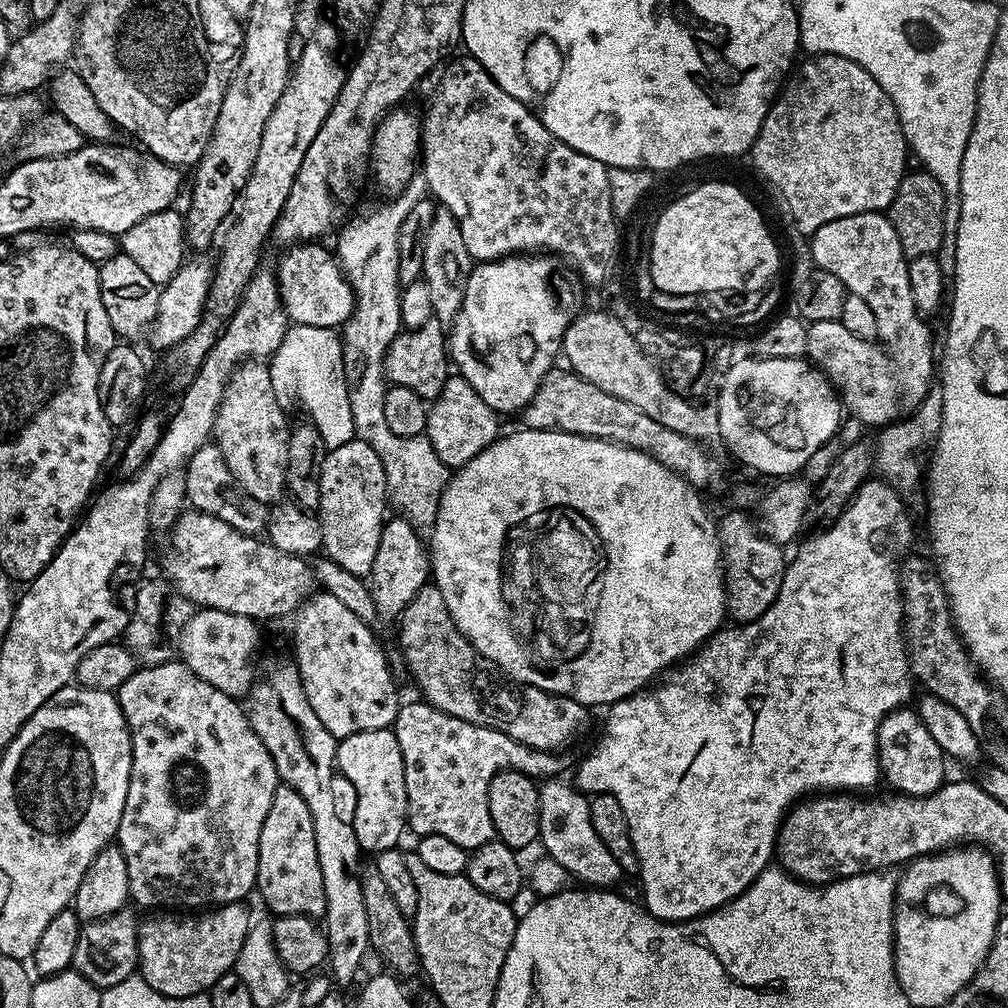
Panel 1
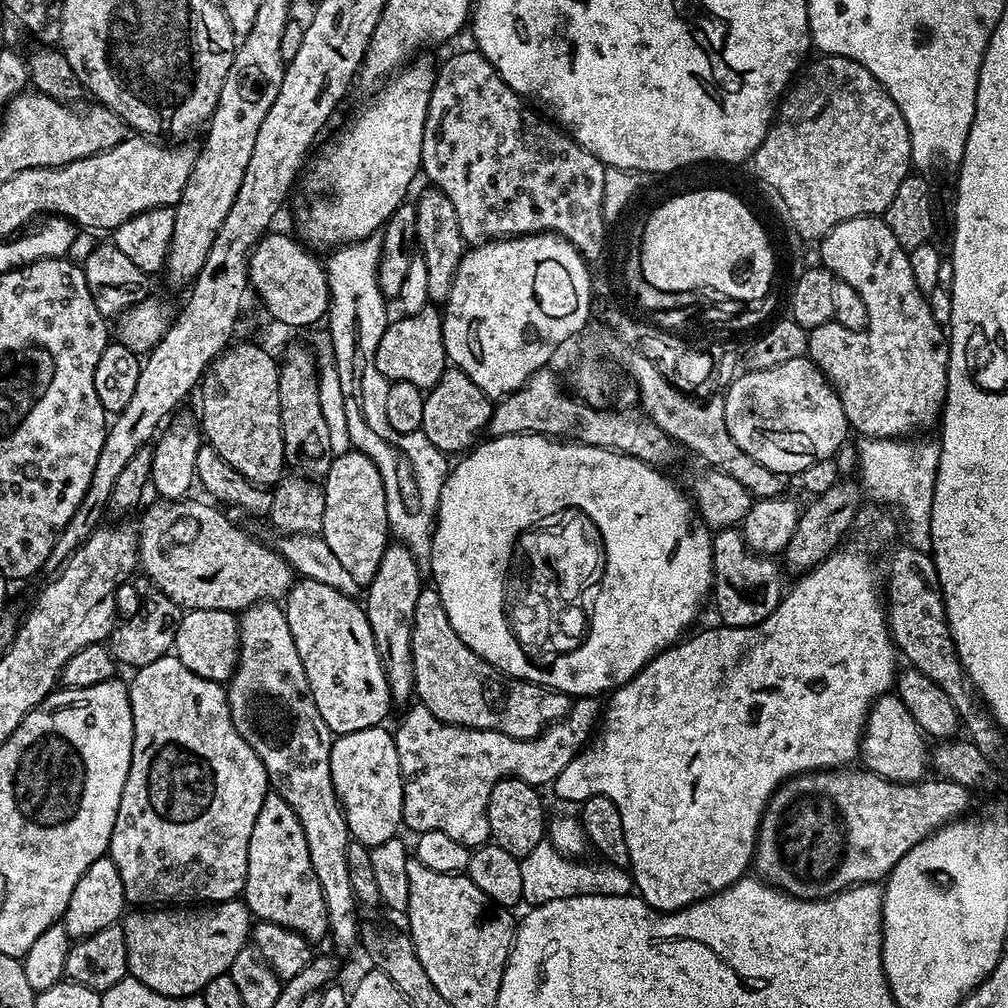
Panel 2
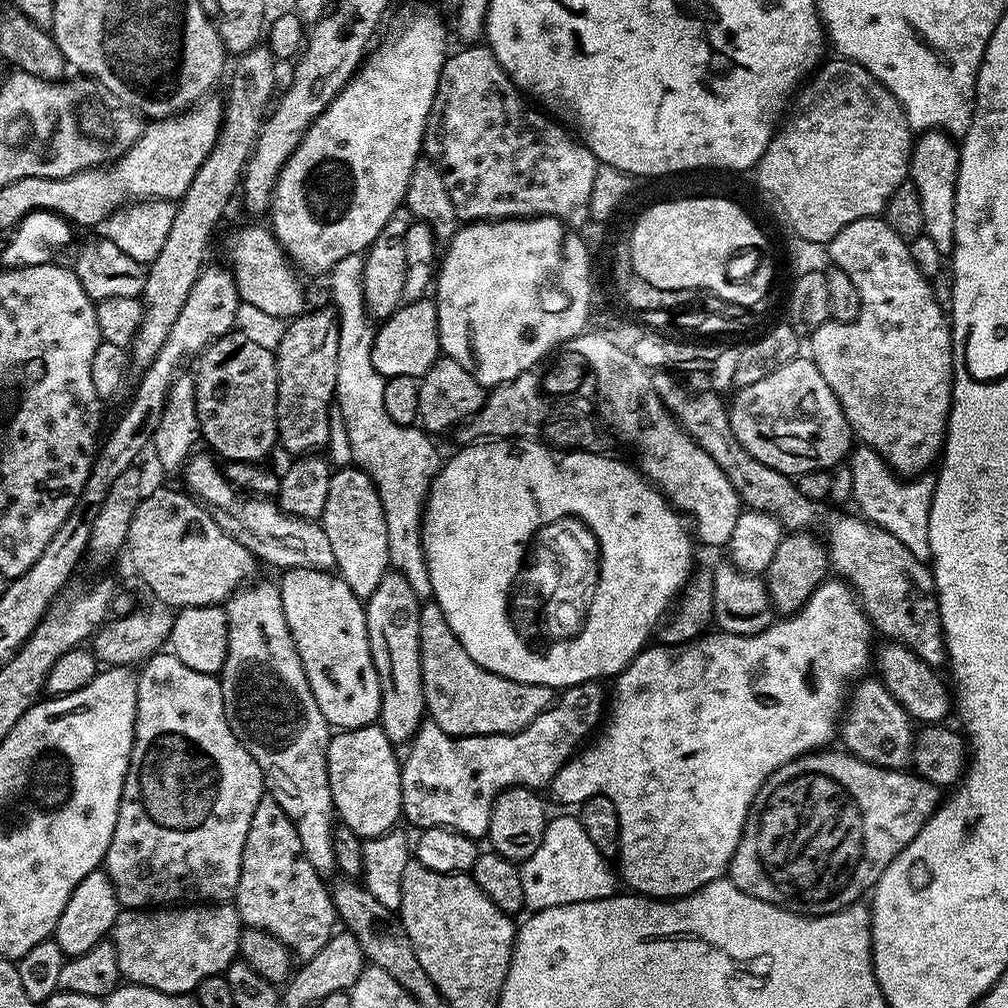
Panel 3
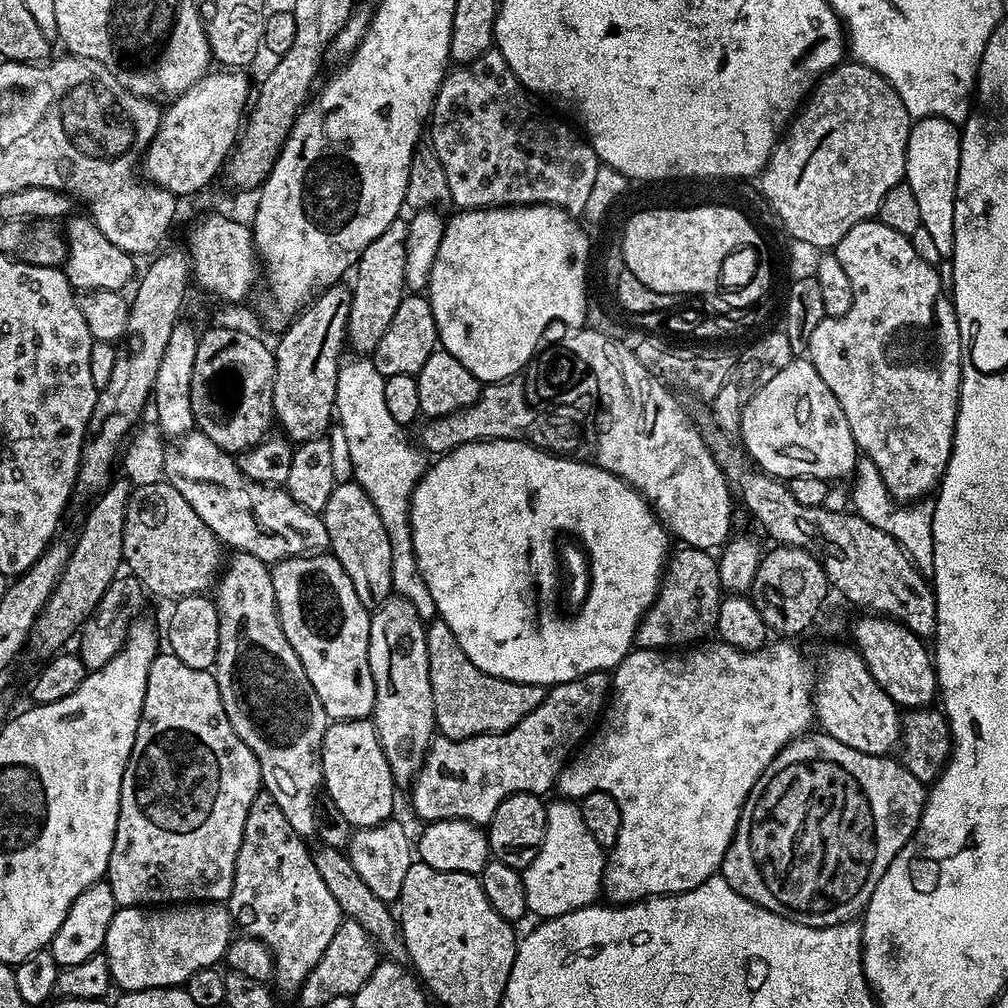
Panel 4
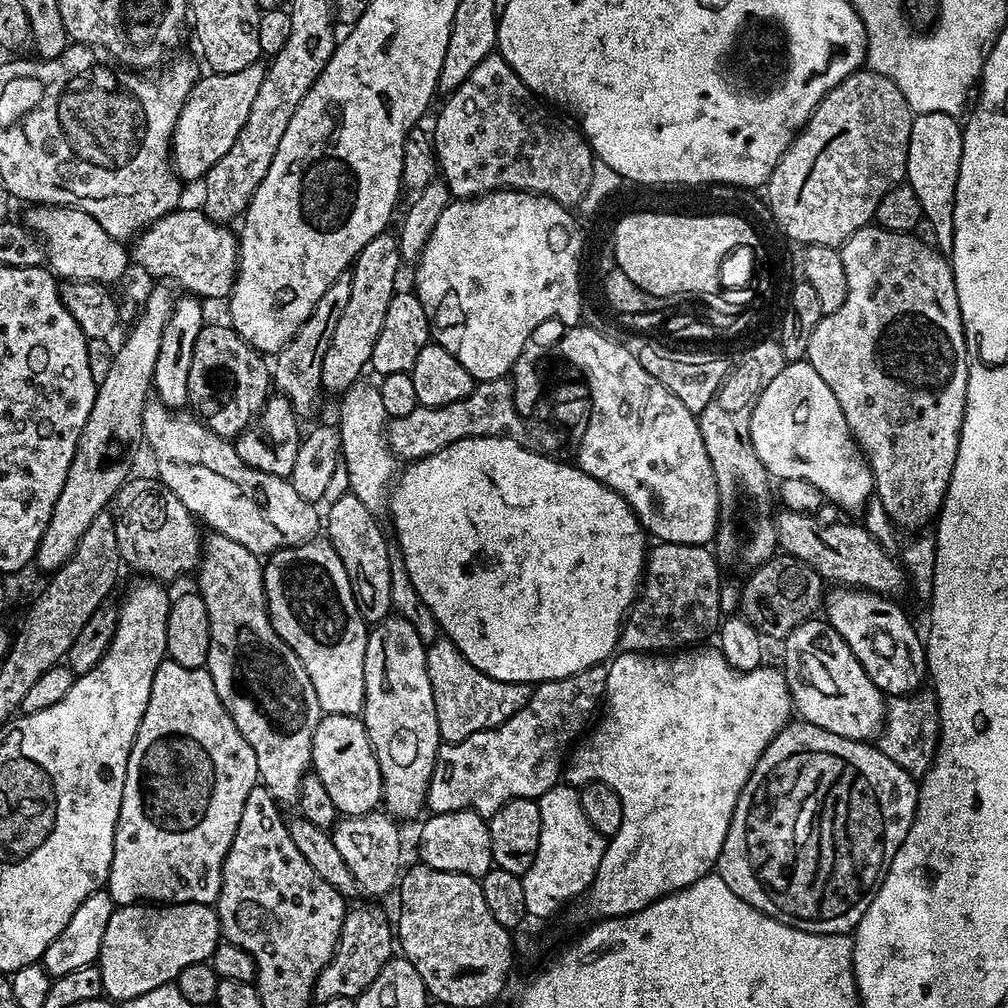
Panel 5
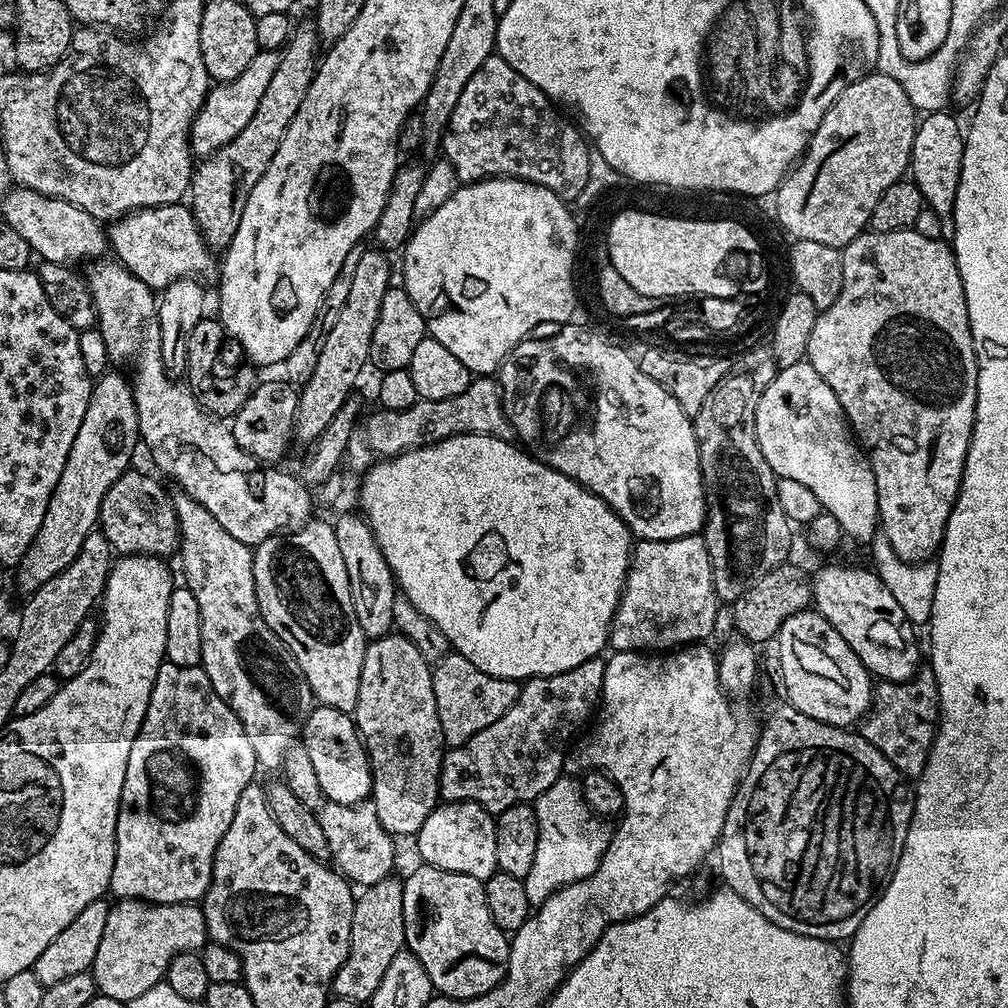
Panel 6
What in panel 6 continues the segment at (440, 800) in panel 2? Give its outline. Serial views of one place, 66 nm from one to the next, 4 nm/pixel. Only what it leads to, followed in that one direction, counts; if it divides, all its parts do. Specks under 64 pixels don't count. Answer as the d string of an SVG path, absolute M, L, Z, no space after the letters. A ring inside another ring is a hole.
M603 659L587 660L582 662L582 666L574 666L574 670L566 670L562 674L550 674L549 676L533 676L531 680L523 681L520 684L520 697L516 699L516 704L510 706L510 710L506 710L506 714L502 714L502 718L498 718L498 722L486 726L486 730L478 730L478 734L474 734L465 744L457 748L448 748L444 753L444 761L440 767L440 800L457 804L458 802L474 802L480 804L487 812L499 814L506 811L510 806L515 804L526 804L534 802L546 790L550 790L550 786L554 786L554 782L561 779L564 772L564 761L570 751L570 745L573 743L576 731L587 722L592 716L592 711L597 711L598 705L601 703L604 695L604 679L606 678L606 663Z

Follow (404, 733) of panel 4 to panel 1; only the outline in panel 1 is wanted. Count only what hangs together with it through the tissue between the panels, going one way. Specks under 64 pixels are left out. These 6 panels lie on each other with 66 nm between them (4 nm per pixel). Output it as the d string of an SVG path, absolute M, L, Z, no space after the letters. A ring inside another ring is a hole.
M403 518L389 519L378 542L378 554L374 558L370 587L377 617L395 621L406 606L430 580L430 552L426 540L416 527Z

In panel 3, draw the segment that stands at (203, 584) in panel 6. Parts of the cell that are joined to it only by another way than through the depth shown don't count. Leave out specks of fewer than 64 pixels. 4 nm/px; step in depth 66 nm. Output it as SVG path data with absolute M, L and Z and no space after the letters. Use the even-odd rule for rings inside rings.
M249 582L237 588L236 593L233 596L229 596L223 605L223 610L226 614L226 626L228 627L228 645L226 646L226 662L218 673L218 679L222 686L222 702L226 710L226 718L230 722L230 730L234 730L234 734L242 742L242 746L246 746L246 750L250 750L254 762L258 762L260 772L264 775L264 786L267 795L272 796L274 802L278 802L278 806L282 806L282 810L286 810L286 818L290 818L290 822L294 822L294 830L298 830L298 842L302 842L302 854L310 862L310 866L314 866L314 870L321 874L327 874L327 872L335 873L337 866L334 856L334 838L332 837L334 809L332 807L332 795L330 794L330 782L328 781L330 725L326 722L322 710L318 710L318 702L314 702L314 690L310 690L310 682L306 678L306 670L302 666L300 655L294 646L294 638L290 634L290 626L286 622L286 614L282 610L282 598L280 597L279 587L275 583L256 583Z

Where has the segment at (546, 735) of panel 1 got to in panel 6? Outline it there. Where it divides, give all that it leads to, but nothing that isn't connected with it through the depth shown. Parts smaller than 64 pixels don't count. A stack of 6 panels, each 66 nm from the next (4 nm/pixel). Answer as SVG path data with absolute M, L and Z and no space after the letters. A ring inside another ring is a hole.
M455 650L435 661L432 685L442 738L448 748L462 746L471 736L478 734L478 730L486 730L486 726L498 722L498 718L502 718L502 714L506 714L506 710L510 710L510 706L514 706L520 697L520 684L517 681L486 674Z

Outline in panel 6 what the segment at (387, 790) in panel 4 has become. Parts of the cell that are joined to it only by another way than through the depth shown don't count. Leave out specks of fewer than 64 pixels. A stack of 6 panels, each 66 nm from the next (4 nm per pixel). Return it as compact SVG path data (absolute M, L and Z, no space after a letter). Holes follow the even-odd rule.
M327 706L313 707L304 723L302 742L318 774L325 801L333 804L363 804L371 797L372 767L364 741L360 739L360 729L349 713Z

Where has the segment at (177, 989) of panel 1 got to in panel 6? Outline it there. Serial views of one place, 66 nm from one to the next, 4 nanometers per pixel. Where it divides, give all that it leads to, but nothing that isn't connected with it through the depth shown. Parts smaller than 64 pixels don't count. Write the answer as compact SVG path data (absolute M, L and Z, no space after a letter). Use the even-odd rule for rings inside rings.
M117 899L106 914L106 930L102 933L102 943L98 954L94 954L91 974L99 995L123 1002L146 994L150 986L161 983L168 975L168 967L175 956L199 953L208 940L204 909L199 903L191 904L149 904L146 900Z

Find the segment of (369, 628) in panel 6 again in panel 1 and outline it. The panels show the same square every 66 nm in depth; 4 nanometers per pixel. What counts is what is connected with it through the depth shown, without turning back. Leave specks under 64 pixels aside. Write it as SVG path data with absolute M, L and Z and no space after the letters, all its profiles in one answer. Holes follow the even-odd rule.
M354 438L342 446L331 449L325 458L321 474L321 500L318 509L320 536L324 539L323 551L327 559L333 560L342 570L361 578L372 575L374 558L378 554L378 542L382 539L382 530L386 523L384 511L389 511L388 483L386 470L382 470L382 458L366 442Z

